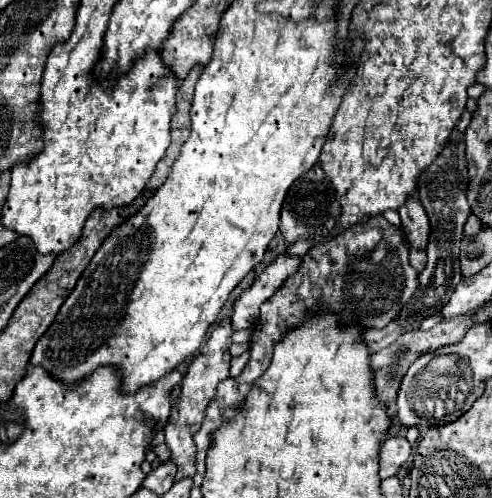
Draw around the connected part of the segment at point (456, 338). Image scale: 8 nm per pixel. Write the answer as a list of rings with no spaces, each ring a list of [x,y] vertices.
[[[472,314],[456,316],[454,320],[440,322],[438,326],[434,326],[434,328],[428,330],[428,332],[424,332],[424,330],[406,332],[406,334],[402,334],[394,344],[390,344],[390,348],[384,348],[384,350],[372,354],[372,356],[370,356],[370,368],[372,368],[372,372],[374,372],[376,398],[378,398],[384,406],[390,406],[392,402],[396,402],[396,398],[398,398],[398,388],[400,388],[402,376],[406,374],[406,368],[408,368],[416,358],[420,358],[420,356],[426,354],[426,352],[432,352],[432,350],[436,350],[436,348],[440,348],[440,346],[446,346],[446,344],[460,342],[470,326],[472,326]]]

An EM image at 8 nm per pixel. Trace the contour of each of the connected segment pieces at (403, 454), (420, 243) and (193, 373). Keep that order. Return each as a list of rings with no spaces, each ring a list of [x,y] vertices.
[[[390,436],[380,448],[380,480],[396,476],[412,454],[412,446],[402,436]]]
[[[408,198],[404,206],[398,208],[402,218],[402,230],[406,232],[406,240],[412,248],[424,250],[430,236],[430,220],[426,220],[426,212],[420,202]]]
[[[224,318],[214,332],[210,334],[210,338],[206,340],[206,344],[200,348],[198,356],[190,362],[184,380],[180,382],[182,386],[182,394],[176,402],[176,408],[172,410],[166,426],[164,426],[164,434],[166,434],[166,444],[172,452],[172,462],[178,466],[178,474],[176,474],[176,482],[182,478],[192,478],[196,474],[196,444],[194,444],[194,432],[198,432],[198,428],[202,426],[202,416],[206,416],[206,404],[210,404],[210,400],[214,400],[216,396],[216,388],[222,380],[228,378],[228,366],[230,366],[230,354],[228,354],[228,346],[232,344],[232,334],[234,330],[230,328],[230,320]]]

